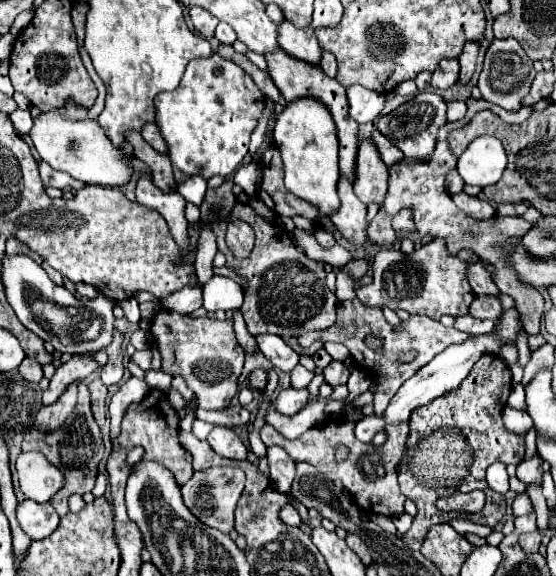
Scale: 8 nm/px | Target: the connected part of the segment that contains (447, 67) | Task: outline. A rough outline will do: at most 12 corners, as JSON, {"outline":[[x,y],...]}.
{"outline":[[445,59],[433,73],[435,89],[457,83],[459,63]]}

